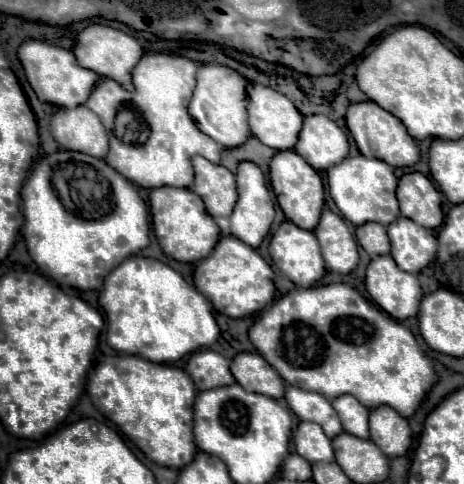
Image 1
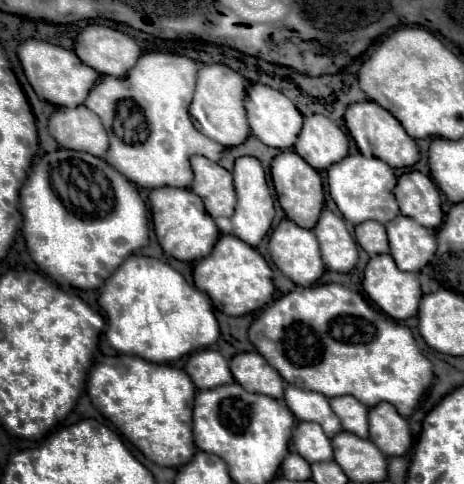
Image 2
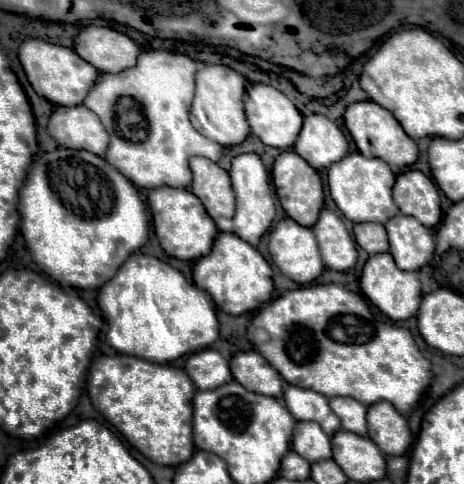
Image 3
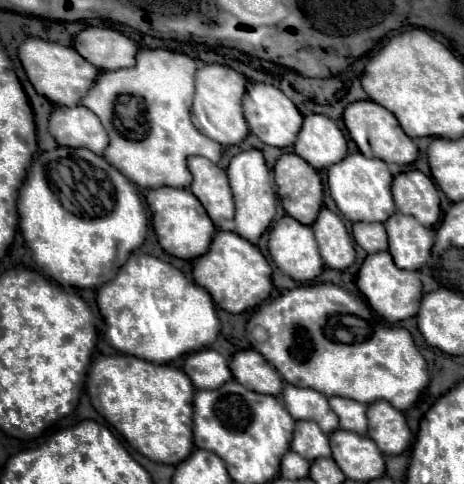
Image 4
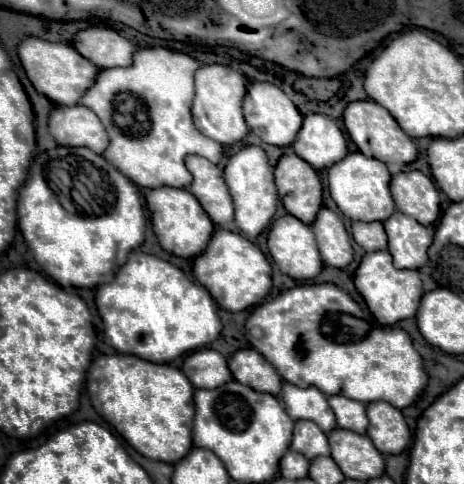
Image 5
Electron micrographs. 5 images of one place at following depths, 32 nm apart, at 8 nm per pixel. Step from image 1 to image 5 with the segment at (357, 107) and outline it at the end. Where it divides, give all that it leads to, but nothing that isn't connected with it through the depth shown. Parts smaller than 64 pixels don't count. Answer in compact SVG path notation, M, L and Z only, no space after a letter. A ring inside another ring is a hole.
M362 100L362 102L348 104L344 110L344 124L346 124L350 138L354 140L354 144L360 148L364 156L384 160L386 164L392 164L392 162L410 164L416 160L418 150L412 138L408 138L404 130L398 126L398 122L394 120L394 116L386 108L376 104L374 100Z

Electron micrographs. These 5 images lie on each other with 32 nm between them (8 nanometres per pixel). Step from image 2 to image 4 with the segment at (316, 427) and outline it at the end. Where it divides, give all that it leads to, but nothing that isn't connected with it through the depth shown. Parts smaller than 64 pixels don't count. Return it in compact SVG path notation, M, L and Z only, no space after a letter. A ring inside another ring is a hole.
M296 422L292 450L300 452L300 456L304 456L308 462L332 456L328 436L316 422Z

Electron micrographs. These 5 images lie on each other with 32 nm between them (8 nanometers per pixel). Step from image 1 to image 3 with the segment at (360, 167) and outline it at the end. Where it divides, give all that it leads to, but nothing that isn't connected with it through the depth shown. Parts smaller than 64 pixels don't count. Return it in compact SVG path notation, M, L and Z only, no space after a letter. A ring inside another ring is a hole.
M348 154L340 164L332 164L328 168L328 188L330 196L336 202L338 210L348 218L350 222L380 222L386 224L392 216L398 214L398 206L392 198L392 186L396 182L394 172L390 170L384 160L366 158L362 154Z

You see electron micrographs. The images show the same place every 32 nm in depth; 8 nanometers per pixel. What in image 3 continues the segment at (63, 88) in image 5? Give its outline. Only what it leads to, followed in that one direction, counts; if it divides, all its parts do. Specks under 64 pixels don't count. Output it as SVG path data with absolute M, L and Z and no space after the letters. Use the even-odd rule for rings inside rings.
M38 38L24 40L18 48L18 58L24 66L24 72L28 76L28 82L32 84L34 92L56 106L82 104L88 90L92 88L92 84L98 78L96 68L92 68L90 64L84 64L84 60L80 60L80 56L76 56L76 52L72 52L70 48L50 44L50 42L38 40Z

